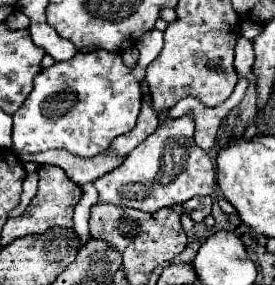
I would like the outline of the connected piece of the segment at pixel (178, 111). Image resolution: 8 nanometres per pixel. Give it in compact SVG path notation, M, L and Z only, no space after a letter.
M238 78L238 84L236 84L236 88L234 88L234 91L230 94L230 98L228 98L226 102L222 102L220 106L216 106L216 108L208 108L208 106L204 106L202 102L198 102L198 100L192 98L192 96L190 96L190 98L182 98L172 110L168 110L168 116L170 116L170 118L180 118L180 116L184 116L184 114L192 114L194 128L196 128L196 132L194 132L194 142L196 142L202 150L210 152L210 150L214 148L216 132L218 132L222 120L230 114L232 108L236 108L236 106L240 104L240 100L242 100L248 84L250 84L248 78Z

